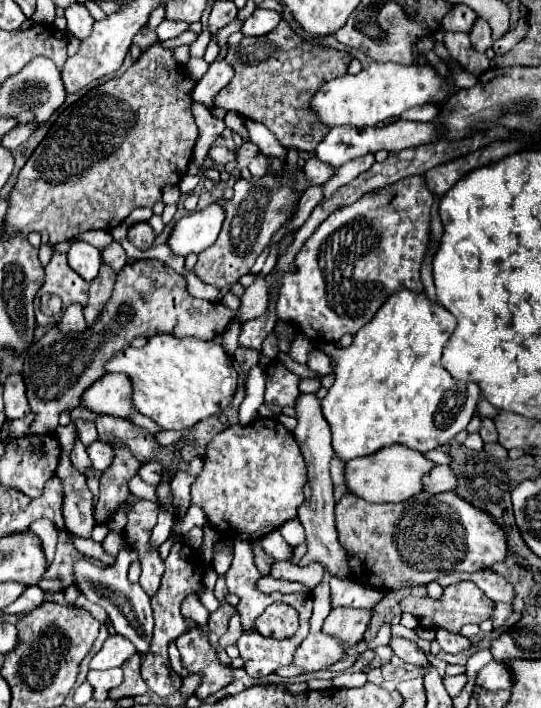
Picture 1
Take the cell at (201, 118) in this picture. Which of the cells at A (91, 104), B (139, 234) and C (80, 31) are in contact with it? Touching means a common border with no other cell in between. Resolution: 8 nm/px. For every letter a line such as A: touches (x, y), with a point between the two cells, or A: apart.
A: touches (197, 130)
B: apart
C: apart

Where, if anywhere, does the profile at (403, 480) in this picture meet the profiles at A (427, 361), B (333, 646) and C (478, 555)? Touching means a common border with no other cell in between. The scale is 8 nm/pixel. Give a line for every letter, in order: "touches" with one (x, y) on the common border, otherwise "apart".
A: touches (383, 448)
B: apart
C: touches (382, 502)

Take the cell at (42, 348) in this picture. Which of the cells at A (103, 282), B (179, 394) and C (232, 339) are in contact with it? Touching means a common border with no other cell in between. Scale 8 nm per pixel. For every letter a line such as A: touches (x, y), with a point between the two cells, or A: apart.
A: touches (107, 300)
B: touches (179, 336)
C: touches (230, 322)

